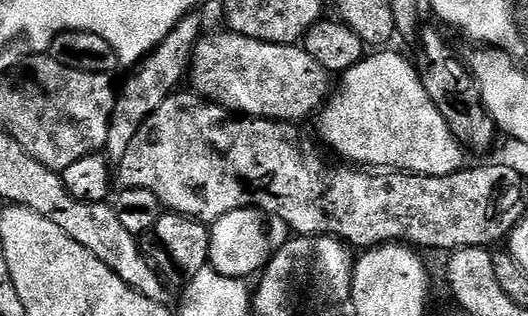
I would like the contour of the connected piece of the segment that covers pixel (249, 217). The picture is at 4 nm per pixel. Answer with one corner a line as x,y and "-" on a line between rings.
262,210
228,212
228,216
220,216
220,220
210,226
209,265
226,277
246,280
249,274
257,275
287,241
288,227
276,216

